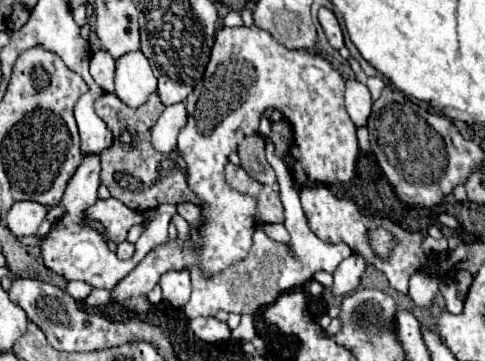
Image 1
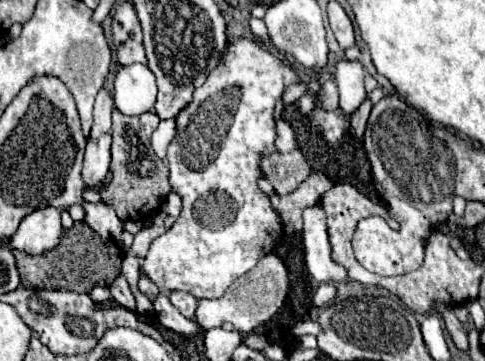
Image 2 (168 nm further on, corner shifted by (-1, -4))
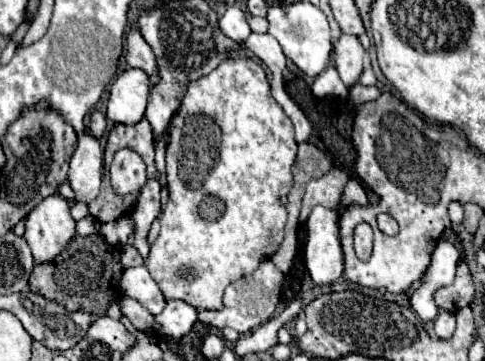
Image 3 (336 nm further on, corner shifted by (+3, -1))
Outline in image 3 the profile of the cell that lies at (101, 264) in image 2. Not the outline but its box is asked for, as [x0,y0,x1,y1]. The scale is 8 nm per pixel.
[29,233,123,317]

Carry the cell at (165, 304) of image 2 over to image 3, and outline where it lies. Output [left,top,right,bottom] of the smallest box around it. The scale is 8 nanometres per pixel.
[119,265,165,315]

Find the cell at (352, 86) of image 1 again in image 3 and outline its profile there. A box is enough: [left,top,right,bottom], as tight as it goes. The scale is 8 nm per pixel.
[335,35,363,89]

